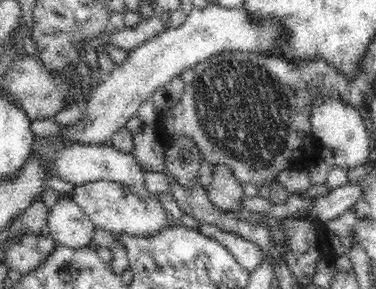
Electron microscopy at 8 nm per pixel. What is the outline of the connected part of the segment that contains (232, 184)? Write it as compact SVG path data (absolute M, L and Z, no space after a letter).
M216 165L215 180L208 191L211 204L223 212L237 212L241 209L241 201L245 197L242 182L239 181L227 166Z

